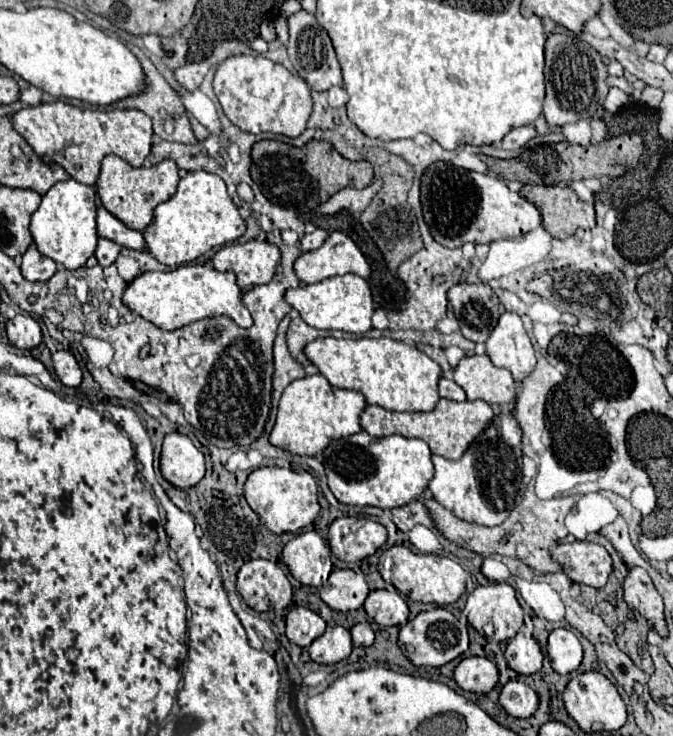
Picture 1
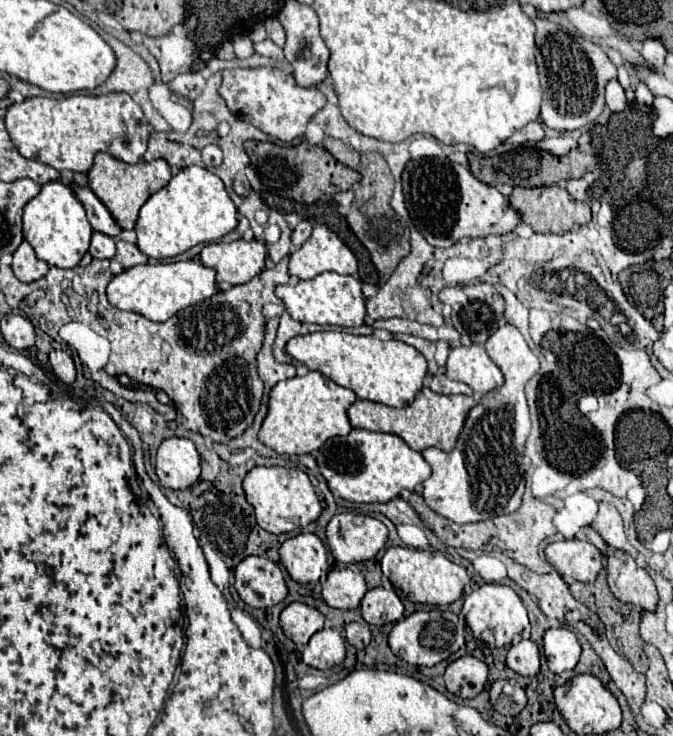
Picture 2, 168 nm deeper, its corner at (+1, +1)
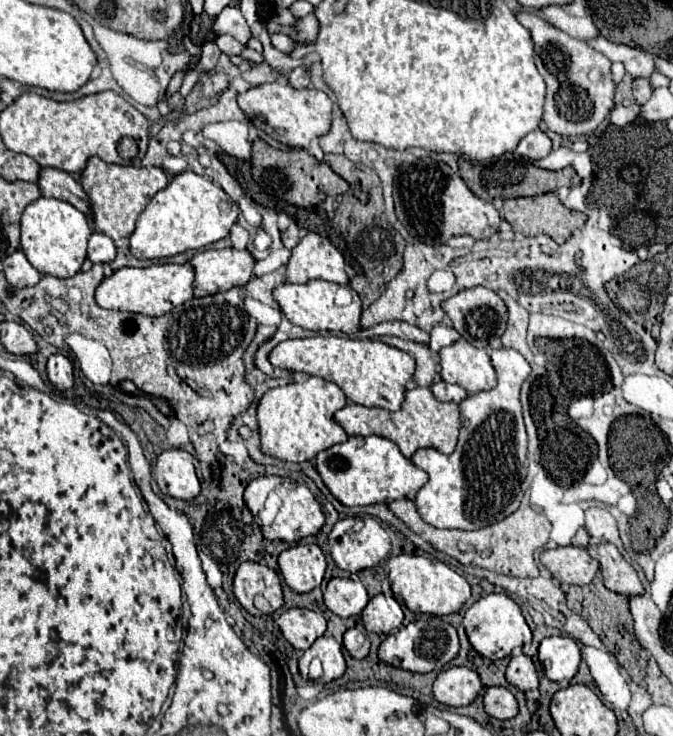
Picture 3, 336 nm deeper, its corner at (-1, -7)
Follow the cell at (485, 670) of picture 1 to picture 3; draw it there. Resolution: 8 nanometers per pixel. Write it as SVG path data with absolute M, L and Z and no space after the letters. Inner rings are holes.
M450 667L440 671L434 681L434 699L450 707L470 705L482 689L480 675L468 667Z

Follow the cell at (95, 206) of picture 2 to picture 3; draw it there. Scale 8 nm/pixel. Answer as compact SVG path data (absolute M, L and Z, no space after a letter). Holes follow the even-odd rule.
M46 167L40 171L38 187L40 187L40 193L44 197L56 197L56 199L68 201L78 211L82 211L86 217L92 217L92 205L90 205L86 191L82 189L80 183L76 183L72 179L70 173Z

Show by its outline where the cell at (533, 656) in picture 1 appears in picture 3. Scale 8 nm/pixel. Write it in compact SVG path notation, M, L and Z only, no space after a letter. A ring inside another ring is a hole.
M518 653L510 659L506 669L506 679L510 685L518 687L520 691L532 691L538 687L538 673L532 659L524 653Z

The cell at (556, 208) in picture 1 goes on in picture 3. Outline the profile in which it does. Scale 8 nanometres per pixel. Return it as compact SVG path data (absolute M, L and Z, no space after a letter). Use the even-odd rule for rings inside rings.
M544 193L538 197L520 197L504 201L504 219L516 233L526 237L548 235L556 243L564 243L572 235L572 213L556 193Z

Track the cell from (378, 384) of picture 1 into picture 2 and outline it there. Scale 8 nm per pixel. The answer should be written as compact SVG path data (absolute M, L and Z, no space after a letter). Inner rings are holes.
M318 331L298 335L286 343L286 353L304 363L308 369L316 369L330 377L334 383L348 387L358 399L384 403L390 407L406 407L416 399L426 377L426 359L410 345L390 339L380 341L372 335L350 335L342 331Z

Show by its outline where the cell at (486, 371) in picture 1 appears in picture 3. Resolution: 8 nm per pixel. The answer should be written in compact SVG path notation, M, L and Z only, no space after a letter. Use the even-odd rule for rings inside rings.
M464 339L440 351L440 375L446 383L464 387L470 395L496 387L496 371L490 357Z

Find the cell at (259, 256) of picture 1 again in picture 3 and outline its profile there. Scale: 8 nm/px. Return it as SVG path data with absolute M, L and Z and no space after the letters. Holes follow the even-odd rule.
M206 249L192 257L196 273L194 287L210 295L246 285L254 277L254 263L250 251L242 249Z

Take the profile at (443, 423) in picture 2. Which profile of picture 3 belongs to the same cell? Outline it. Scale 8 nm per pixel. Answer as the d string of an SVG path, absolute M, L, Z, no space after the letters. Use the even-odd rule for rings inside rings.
M414 387L406 391L406 401L402 403L400 411L386 411L376 407L364 407L348 403L340 409L334 419L344 427L348 435L380 435L394 441L402 455L412 457L418 449L432 447L440 453L450 455L458 443L458 429L460 429L460 407L458 403L444 403L438 401L428 387Z

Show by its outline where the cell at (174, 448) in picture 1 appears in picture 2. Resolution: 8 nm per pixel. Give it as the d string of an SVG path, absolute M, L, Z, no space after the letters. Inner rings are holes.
M164 439L156 453L156 475L162 487L188 489L200 477L200 459L190 439Z

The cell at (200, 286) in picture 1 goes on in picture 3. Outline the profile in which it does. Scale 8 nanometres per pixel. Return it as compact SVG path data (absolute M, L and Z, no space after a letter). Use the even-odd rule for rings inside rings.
M162 263L162 265L144 267L144 269L124 267L114 271L112 277L104 277L104 281L98 285L98 291L96 291L96 301L100 307L140 313L146 317L162 317L192 297L194 297L194 269L188 263L186 265Z

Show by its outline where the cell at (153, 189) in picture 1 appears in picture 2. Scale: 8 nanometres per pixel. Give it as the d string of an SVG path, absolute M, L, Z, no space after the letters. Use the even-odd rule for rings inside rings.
M98 153L94 157L94 165L88 171L88 185L94 191L94 195L112 211L112 217L116 223L120 223L120 229L134 229L138 211L146 203L146 199L156 193L158 189L166 187L170 181L170 167L164 163L164 159L154 159L154 161L138 161L134 165L128 165L124 161L114 159L108 153Z

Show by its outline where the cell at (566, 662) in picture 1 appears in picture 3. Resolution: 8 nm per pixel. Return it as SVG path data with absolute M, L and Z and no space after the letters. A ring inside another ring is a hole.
M546 637L540 643L540 663L546 663L546 677L552 681L572 679L580 665L580 647L570 637Z

